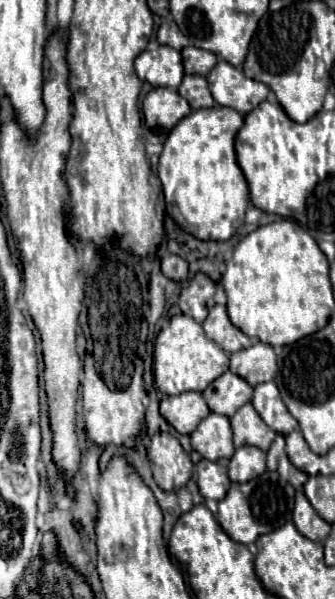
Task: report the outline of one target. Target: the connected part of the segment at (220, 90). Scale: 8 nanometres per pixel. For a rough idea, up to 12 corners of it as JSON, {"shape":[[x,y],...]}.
{"shape":[[223,59],[207,75],[213,99],[243,115],[266,100],[267,85]]}

